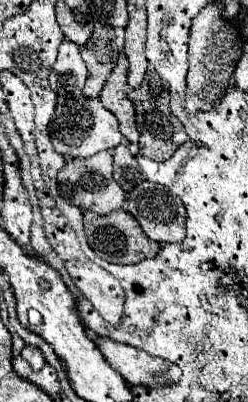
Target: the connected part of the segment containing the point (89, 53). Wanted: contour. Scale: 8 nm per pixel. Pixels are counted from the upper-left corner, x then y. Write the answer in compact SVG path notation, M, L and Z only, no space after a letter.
M95 29L89 43L81 49L83 61L89 69L89 77L85 81L83 95L85 97L99 97L105 81L111 75L111 67L117 65L119 47L115 47L115 33L113 29Z

